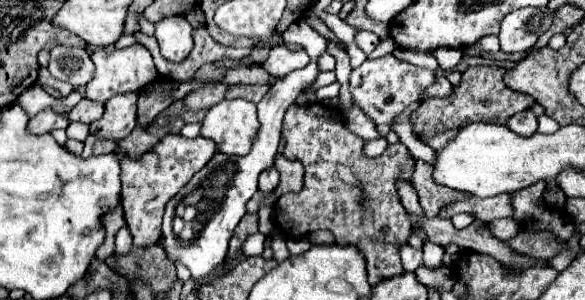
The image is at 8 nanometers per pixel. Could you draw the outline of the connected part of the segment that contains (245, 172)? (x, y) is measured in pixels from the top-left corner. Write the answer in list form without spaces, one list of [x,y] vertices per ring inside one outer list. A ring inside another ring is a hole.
[[[299,20],[295,24],[291,24],[291,28],[287,28],[283,34],[283,40],[287,42],[299,42],[305,52],[311,56],[311,62],[307,68],[303,70],[295,70],[289,76],[277,80],[271,90],[263,96],[263,100],[257,104],[257,116],[261,122],[261,128],[253,140],[251,152],[247,156],[223,156],[223,154],[215,154],[211,158],[211,162],[205,164],[205,168],[195,174],[167,204],[165,208],[165,216],[163,216],[163,238],[165,238],[165,250],[171,256],[171,260],[179,260],[181,264],[185,264],[193,278],[205,278],[209,276],[219,264],[223,264],[225,256],[227,256],[227,244],[229,238],[233,236],[235,226],[239,224],[239,220],[245,214],[245,204],[249,202],[249,198],[257,192],[257,176],[267,170],[269,166],[273,166],[273,158],[277,154],[277,146],[279,146],[279,136],[281,136],[281,122],[283,122],[283,114],[289,108],[291,102],[295,102],[295,98],[303,92],[305,86],[313,84],[319,70],[317,70],[317,58],[321,52],[325,52],[325,38],[315,32],[313,28],[307,26],[305,20]],[[175,220],[183,222],[183,228],[179,232],[175,232],[173,224]]]

